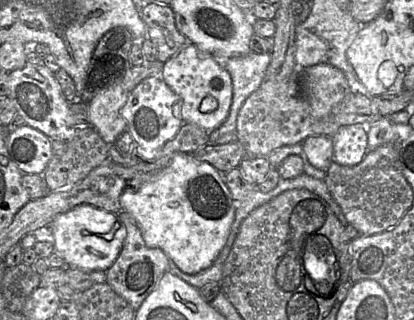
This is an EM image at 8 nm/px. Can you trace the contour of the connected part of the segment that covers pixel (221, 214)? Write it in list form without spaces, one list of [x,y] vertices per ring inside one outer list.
[[[175,153],[167,167],[163,168],[154,177],[137,189],[126,189],[120,196],[122,211],[130,214],[137,223],[145,244],[151,248],[161,249],[176,266],[186,274],[196,274],[208,268],[223,249],[234,220],[236,203],[224,182],[224,175],[205,161],[197,160],[193,155],[187,153]]]

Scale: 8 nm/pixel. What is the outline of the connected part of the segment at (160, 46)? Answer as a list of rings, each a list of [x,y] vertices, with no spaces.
[[[147,2],[141,11],[147,37],[157,49],[157,60],[164,63],[189,41],[176,26],[170,5]]]

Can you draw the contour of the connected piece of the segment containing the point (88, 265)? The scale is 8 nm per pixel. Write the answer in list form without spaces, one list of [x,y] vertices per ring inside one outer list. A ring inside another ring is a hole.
[[[79,205],[58,215],[51,223],[50,240],[67,266],[85,272],[106,272],[119,256],[126,235],[126,227],[119,220],[118,213],[112,213],[91,205]]]

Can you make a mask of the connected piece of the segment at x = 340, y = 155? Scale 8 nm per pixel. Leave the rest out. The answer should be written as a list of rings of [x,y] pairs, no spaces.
[[[366,125],[342,126],[332,140],[333,161],[343,166],[359,164],[369,151]]]

